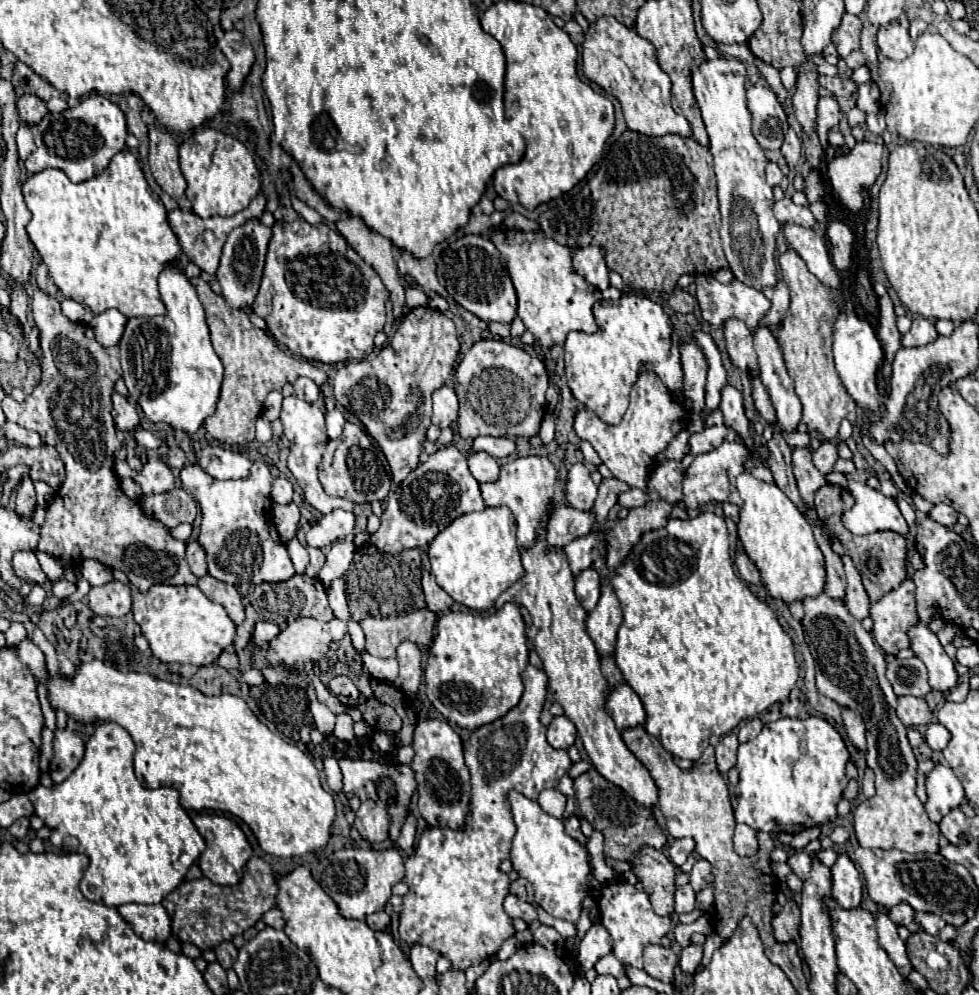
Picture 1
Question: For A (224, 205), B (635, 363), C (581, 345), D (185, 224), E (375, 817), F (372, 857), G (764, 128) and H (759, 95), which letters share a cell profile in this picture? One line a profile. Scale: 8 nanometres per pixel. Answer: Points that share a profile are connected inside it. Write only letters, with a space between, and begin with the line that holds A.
A
B C
D
E
F
G H

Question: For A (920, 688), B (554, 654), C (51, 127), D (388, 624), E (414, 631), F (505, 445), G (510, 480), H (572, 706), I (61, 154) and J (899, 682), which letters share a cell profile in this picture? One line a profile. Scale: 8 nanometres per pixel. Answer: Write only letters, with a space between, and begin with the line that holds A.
A J
B H
C I
D E
F
G

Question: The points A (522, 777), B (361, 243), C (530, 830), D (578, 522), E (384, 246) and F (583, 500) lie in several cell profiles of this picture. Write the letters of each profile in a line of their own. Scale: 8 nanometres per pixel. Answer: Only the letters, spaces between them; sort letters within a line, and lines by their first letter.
A
B E
C
D
F

